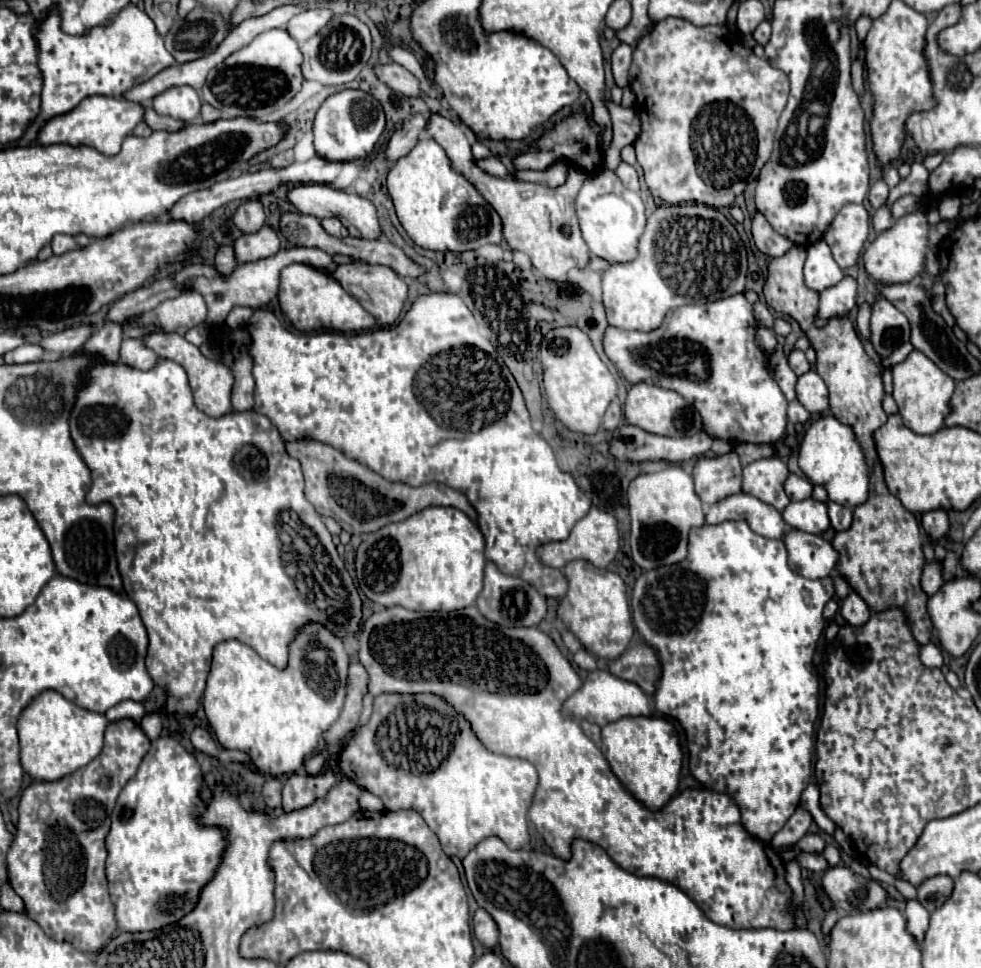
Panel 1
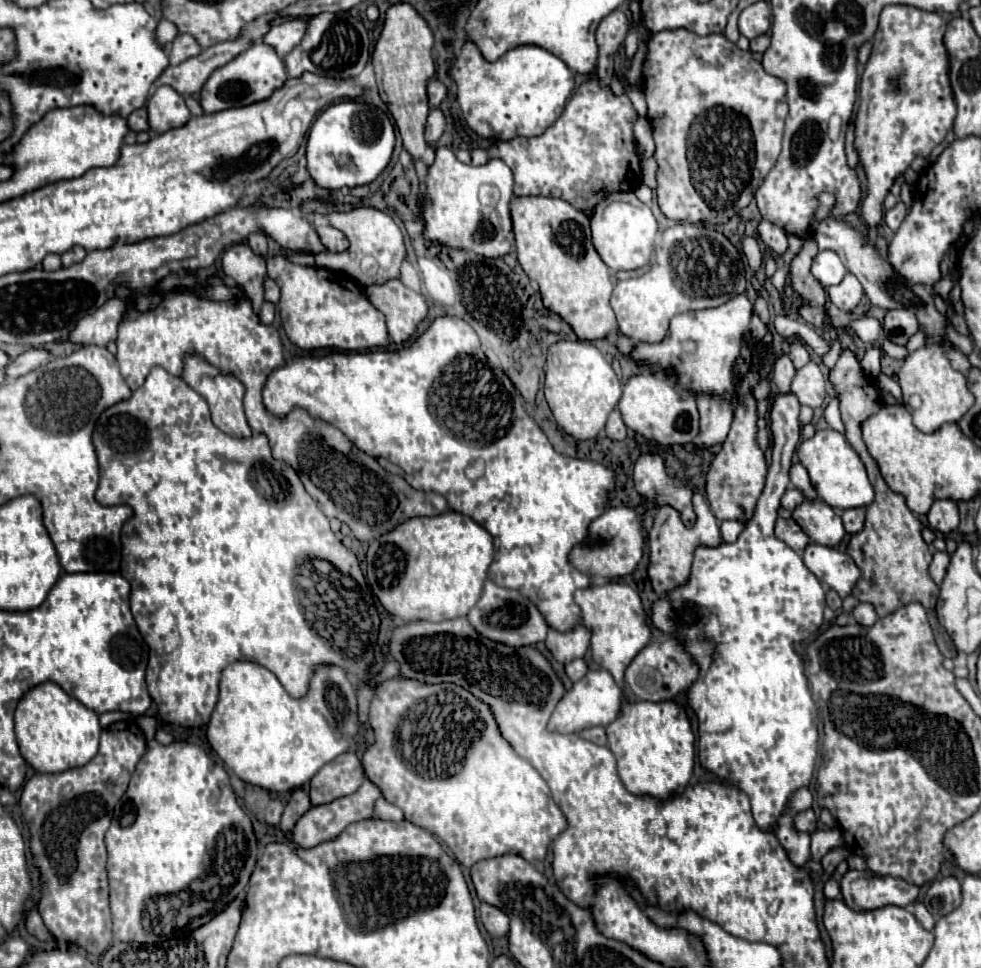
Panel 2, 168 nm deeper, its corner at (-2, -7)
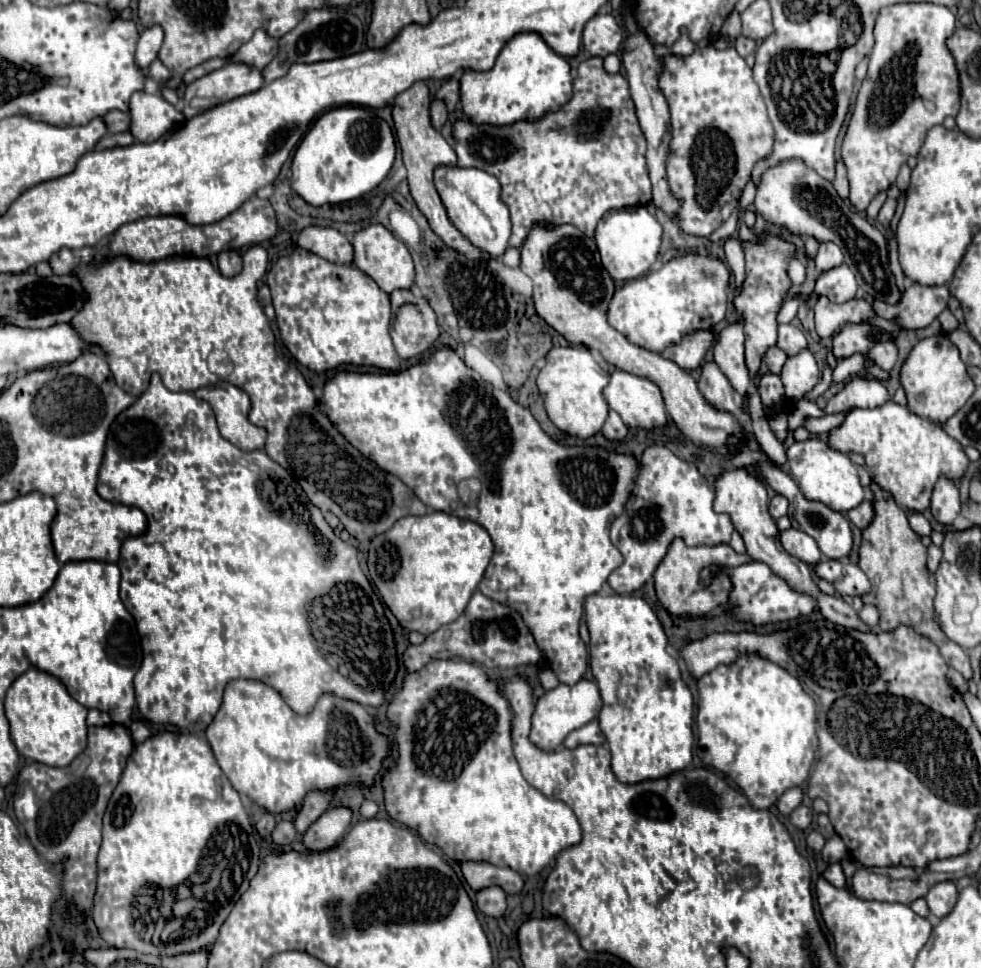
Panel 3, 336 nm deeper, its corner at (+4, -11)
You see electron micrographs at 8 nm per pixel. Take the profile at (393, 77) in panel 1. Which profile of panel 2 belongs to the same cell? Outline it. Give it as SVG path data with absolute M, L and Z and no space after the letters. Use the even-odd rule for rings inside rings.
M431 78L431 80L427 82L427 98L429 98L429 106L439 106L439 104L443 102L445 96L447 96L447 88L445 88L439 80Z

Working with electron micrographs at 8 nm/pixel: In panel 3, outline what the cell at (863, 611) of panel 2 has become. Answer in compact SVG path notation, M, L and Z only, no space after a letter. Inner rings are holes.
M863 606L863 610L859 612L859 616L861 616L861 620L863 620L865 624L869 624L873 630L877 628L877 622L879 622L879 610L877 610L875 606Z

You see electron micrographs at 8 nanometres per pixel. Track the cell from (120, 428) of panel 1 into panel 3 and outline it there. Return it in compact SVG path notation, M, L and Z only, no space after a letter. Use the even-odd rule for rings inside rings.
M153 374L149 388L137 398L137 402L131 404L115 418L107 438L97 492L101 494L101 498L109 502L119 502L119 504L127 504L143 510L149 520L145 536L127 538L123 542L121 560L117 562L121 568L121 600L125 602L125 608L133 614L137 622L137 632L141 634L143 664L135 676L135 694L137 694L137 708L143 718L159 724L173 724L193 734L201 734L215 718L223 702L225 686L235 678L251 678L267 686L273 686L289 704L289 708L301 716L307 716L323 694L335 694L339 698L359 702L363 706L381 706L385 702L385 688L393 684L395 674L399 670L395 638L393 638L391 624L385 616L385 608L381 600L375 596L375 592L365 594L365 590L371 590L371 584L359 566L357 548L335 536L331 526L325 522L321 510L313 506L307 494L301 490L301 486L299 488L297 486L299 484L293 480L293 476L285 468L275 464L265 452L257 450L247 454L239 450L235 444L231 444L229 440L225 440L219 434L211 406L205 400L197 400L191 392L169 392L163 386L159 374ZM317 538L327 538L329 548L333 550L333 558L325 560L325 552L319 546Z

